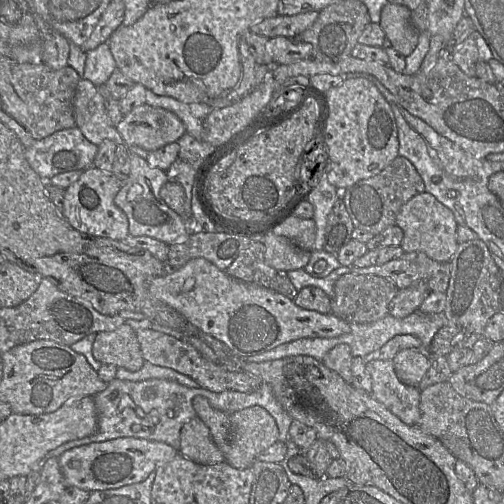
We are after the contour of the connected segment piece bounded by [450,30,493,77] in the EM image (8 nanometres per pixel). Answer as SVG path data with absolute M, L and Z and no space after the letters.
M474 30L462 43L453 47L450 57L466 75L474 77L476 63L488 62L493 55L482 35Z

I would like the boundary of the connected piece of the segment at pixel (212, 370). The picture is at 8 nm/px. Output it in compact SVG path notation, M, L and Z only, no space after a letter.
M141 329L136 333L145 361L184 374L193 379L199 387L211 392L221 393L228 390L228 371L222 365L205 359L193 346L153 329Z

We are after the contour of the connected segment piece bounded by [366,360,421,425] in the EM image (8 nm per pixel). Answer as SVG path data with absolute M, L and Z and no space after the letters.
M373 360L366 364L372 378L372 396L407 425L417 425L420 418L420 395L417 386L403 384L397 377L392 360Z

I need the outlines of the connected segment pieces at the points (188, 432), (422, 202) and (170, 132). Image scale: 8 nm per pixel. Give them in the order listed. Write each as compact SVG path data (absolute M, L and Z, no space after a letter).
M197 416L185 423L180 431L179 453L191 461L211 465L225 461L214 443L209 428Z
M426 191L413 196L401 207L395 223L404 233L400 245L404 252L420 251L438 262L449 262L456 252L458 224L453 212Z
M147 103L124 115L116 129L128 147L139 146L149 152L178 141L186 133L175 113Z

